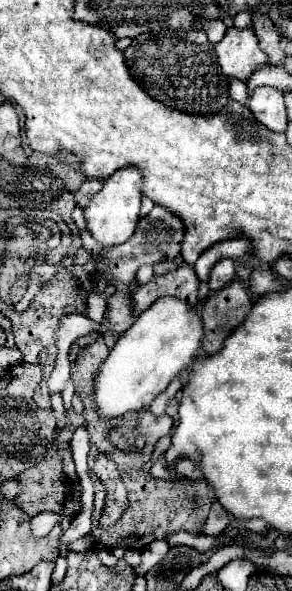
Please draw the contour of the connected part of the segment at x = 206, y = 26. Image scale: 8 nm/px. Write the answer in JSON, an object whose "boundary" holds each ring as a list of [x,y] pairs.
{"boundary":[[[196,19],[194,25],[196,25],[196,29],[204,31],[212,43],[218,43],[226,33],[226,27],[220,19]]]}

